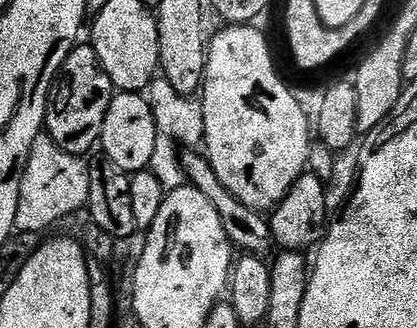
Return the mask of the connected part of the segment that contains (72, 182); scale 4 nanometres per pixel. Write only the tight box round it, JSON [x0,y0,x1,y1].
[16,135,90,235]

